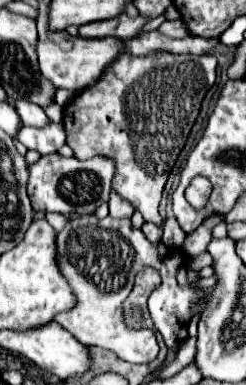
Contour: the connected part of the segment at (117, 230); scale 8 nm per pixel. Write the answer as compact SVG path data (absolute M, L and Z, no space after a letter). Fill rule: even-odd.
M96 214L70 218L66 226L56 234L56 262L60 274L66 276L66 282L76 296L76 306L60 312L54 322L58 322L86 346L112 350L126 362L148 364L158 356L158 342L154 338L154 332L128 330L122 316L122 302L130 294L136 274L148 266L156 268L160 272L160 278L168 280L168 288L180 288L176 282L176 272L186 264L184 260L186 256L182 250L168 248L162 242L148 242L144 232L132 226L130 218L106 216L100 220ZM82 264L88 264L88 278L82 272Z

